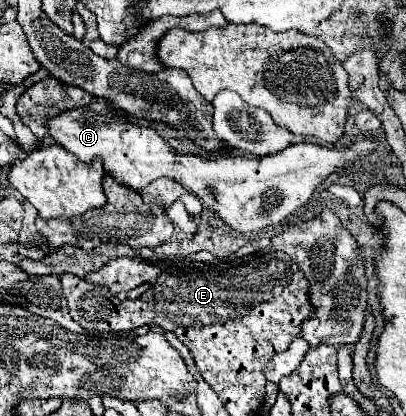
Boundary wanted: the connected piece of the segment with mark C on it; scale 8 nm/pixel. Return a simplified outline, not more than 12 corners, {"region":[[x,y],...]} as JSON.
{"region":[[97,100],[49,120],[141,192],[177,180],[233,230],[275,226],[373,152],[305,142],[257,160],[175,152]]}

